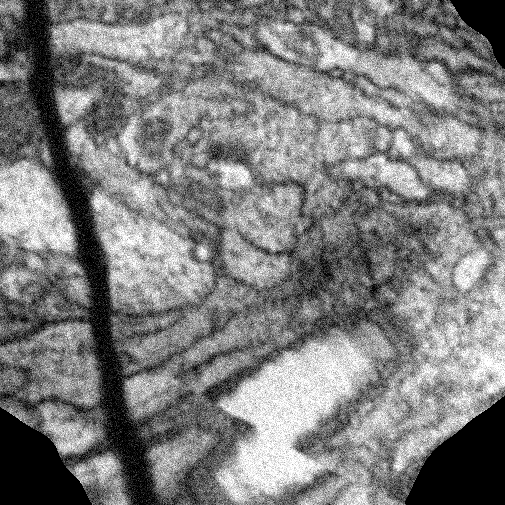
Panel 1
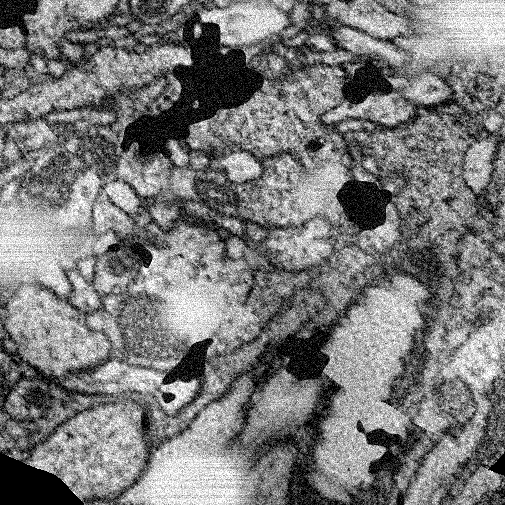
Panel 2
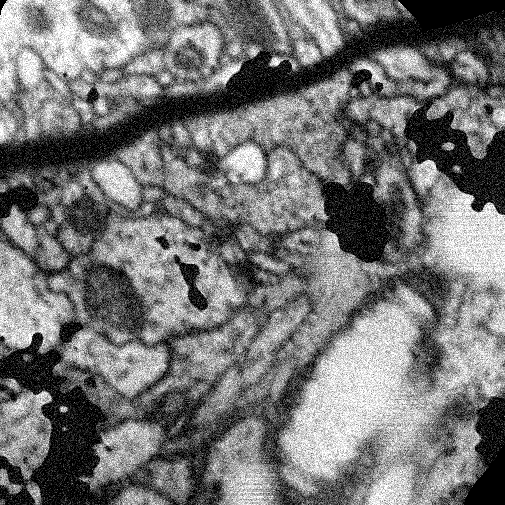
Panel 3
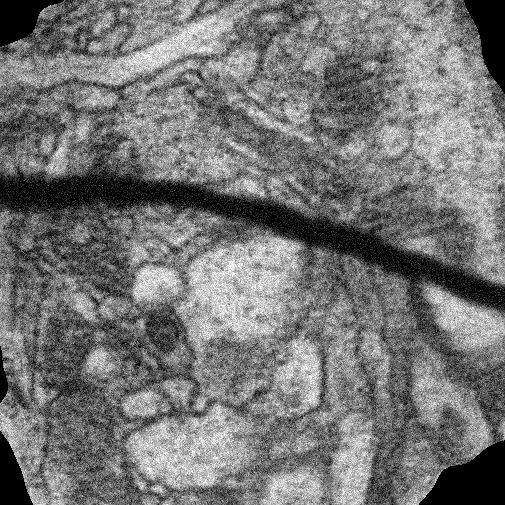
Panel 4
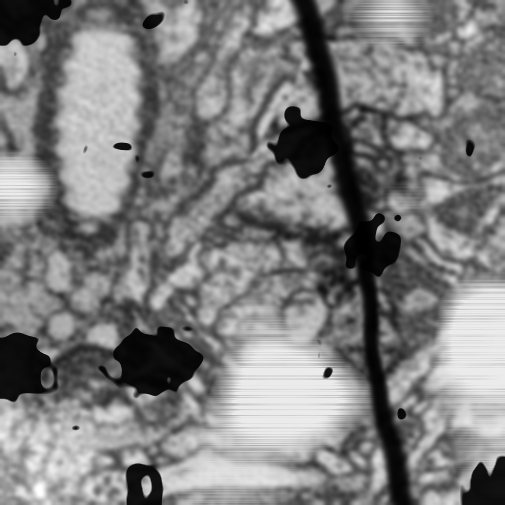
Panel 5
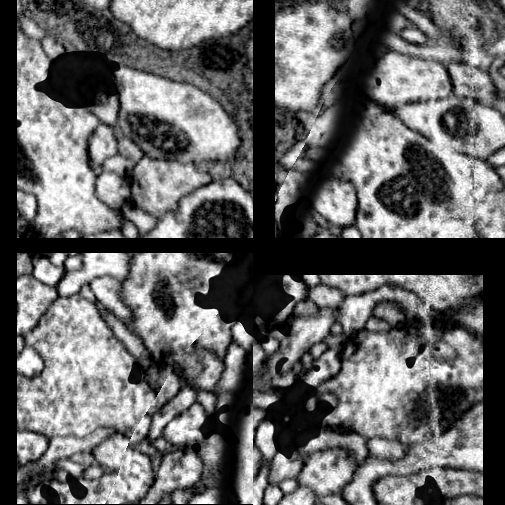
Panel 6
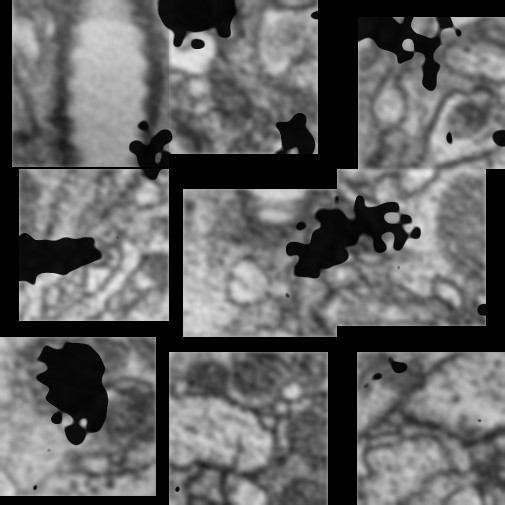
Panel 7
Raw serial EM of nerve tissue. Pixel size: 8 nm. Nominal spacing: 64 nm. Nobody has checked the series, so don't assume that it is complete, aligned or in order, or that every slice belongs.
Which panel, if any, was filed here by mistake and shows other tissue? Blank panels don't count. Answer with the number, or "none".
6

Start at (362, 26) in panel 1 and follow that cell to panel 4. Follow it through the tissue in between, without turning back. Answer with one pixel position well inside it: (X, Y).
(92, 98)

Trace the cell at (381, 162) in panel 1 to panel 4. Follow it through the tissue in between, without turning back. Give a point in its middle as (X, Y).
(238, 65)

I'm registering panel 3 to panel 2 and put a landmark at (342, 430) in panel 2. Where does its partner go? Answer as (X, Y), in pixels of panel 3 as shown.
(325, 399)

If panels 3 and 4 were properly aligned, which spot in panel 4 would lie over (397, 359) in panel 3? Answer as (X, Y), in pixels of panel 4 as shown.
(431, 249)

